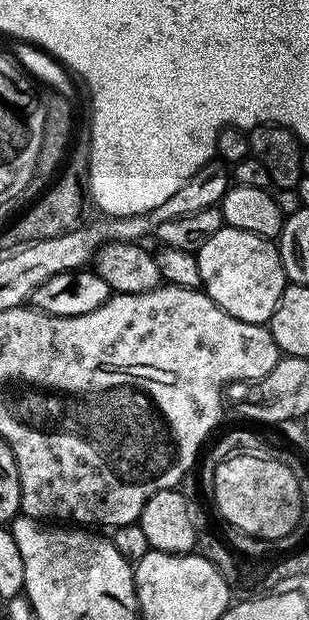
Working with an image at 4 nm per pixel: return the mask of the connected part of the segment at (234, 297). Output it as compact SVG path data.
M225 225L195 257L200 287L219 307L238 321L267 324L286 286L280 249L273 240Z

